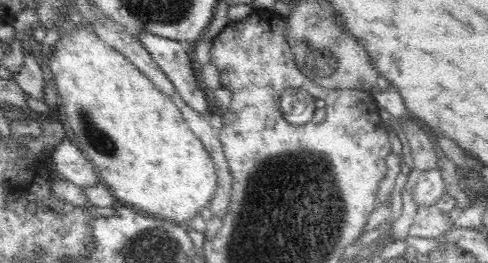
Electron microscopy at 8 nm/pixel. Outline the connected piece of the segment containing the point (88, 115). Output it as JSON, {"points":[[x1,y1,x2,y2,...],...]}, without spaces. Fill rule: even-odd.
{"points":[[87,27,72,30,68,34,62,34,55,45,54,51,49,57,46,57,46,60,49,80,57,86,58,95,60,96,61,103,64,105,63,112,66,113,68,124,70,124,70,128,74,135,76,135,78,142,80,142,80,152,94,165,102,182,107,185,109,191,117,199,118,206,129,207,145,217,166,219,188,227,195,216,200,215,203,210,209,209,214,199,214,194,216,194,216,186,218,186,216,167,214,167,210,153,205,150,199,137,191,131,189,125,184,120,183,114,173,102,172,98,168,97,164,92,157,90,155,85,138,67,134,67,132,62,128,61,121,52,118,52,115,47,100,40,95,31]]}

